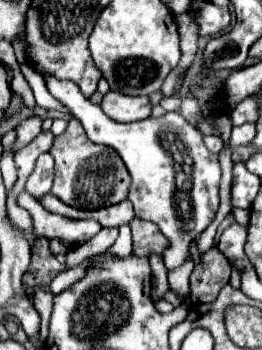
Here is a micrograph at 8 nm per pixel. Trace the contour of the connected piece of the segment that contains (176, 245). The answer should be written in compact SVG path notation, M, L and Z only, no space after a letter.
M46 77L46 87L84 125L86 135L92 143L116 149L130 173L154 173L156 179L132 179L128 199L132 201L134 211L140 219L156 223L162 235L166 235L170 243L170 249L166 249L164 255L166 269L174 271L184 265L190 259L190 243L214 221L214 215L220 205L218 155L206 149L200 131L192 123L184 121L184 117L180 117L178 113L166 113L158 119L148 117L136 123L118 123L110 119L98 105L88 101L74 83Z

